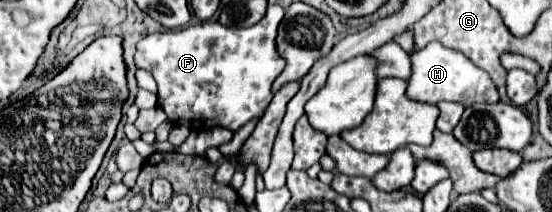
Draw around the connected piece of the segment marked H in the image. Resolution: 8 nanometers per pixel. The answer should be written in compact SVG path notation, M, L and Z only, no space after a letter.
M431 42L423 50L411 54L411 62L413 62L413 74L407 80L409 82L407 96L411 100L427 104L437 104L441 100L447 100L447 102L459 102L463 106L475 102L487 102L487 104L499 102L499 92L489 74L479 66L475 66L471 60L467 60L467 56L463 56L457 50L449 50L439 42Z

